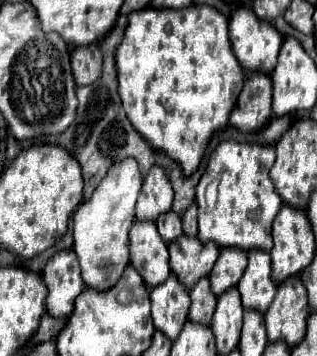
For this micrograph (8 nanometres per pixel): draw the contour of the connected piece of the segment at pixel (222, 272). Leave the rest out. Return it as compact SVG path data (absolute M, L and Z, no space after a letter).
M221 250L213 274L209 274L211 290L215 296L221 296L225 290L237 286L247 266L247 254L241 250Z

